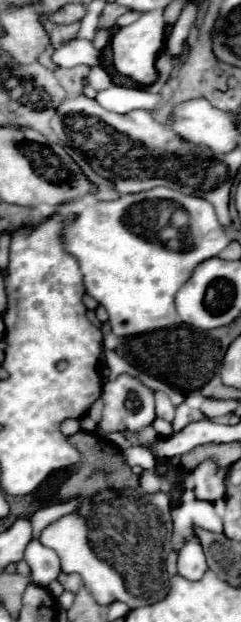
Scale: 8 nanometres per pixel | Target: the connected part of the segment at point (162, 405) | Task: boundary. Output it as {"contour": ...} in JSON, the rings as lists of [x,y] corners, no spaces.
{"contour":[[[156,392],[154,396],[156,396],[156,416],[172,422],[174,420],[174,404],[170,402],[170,398],[164,392]]]}

